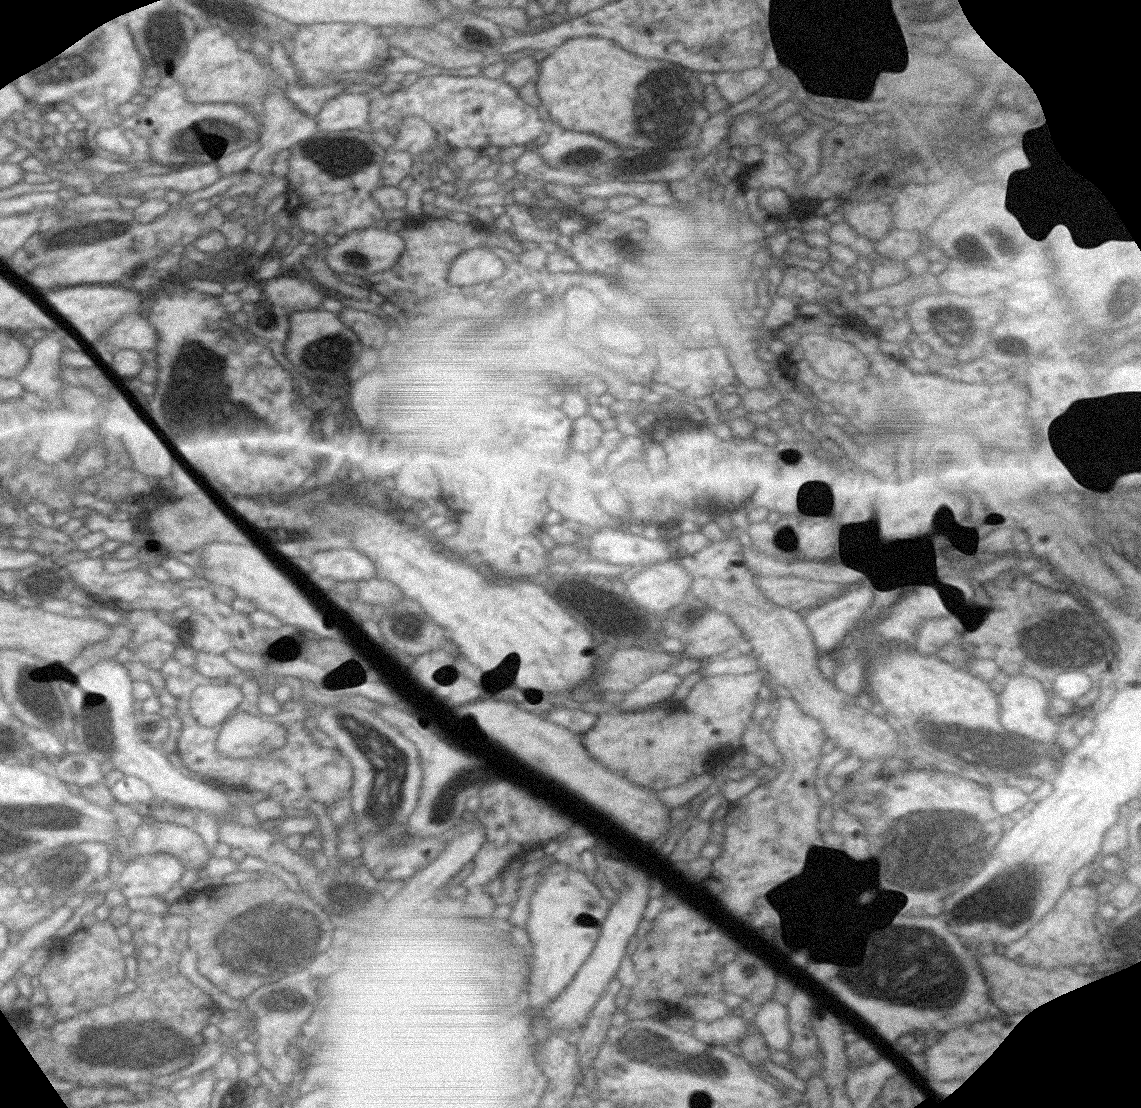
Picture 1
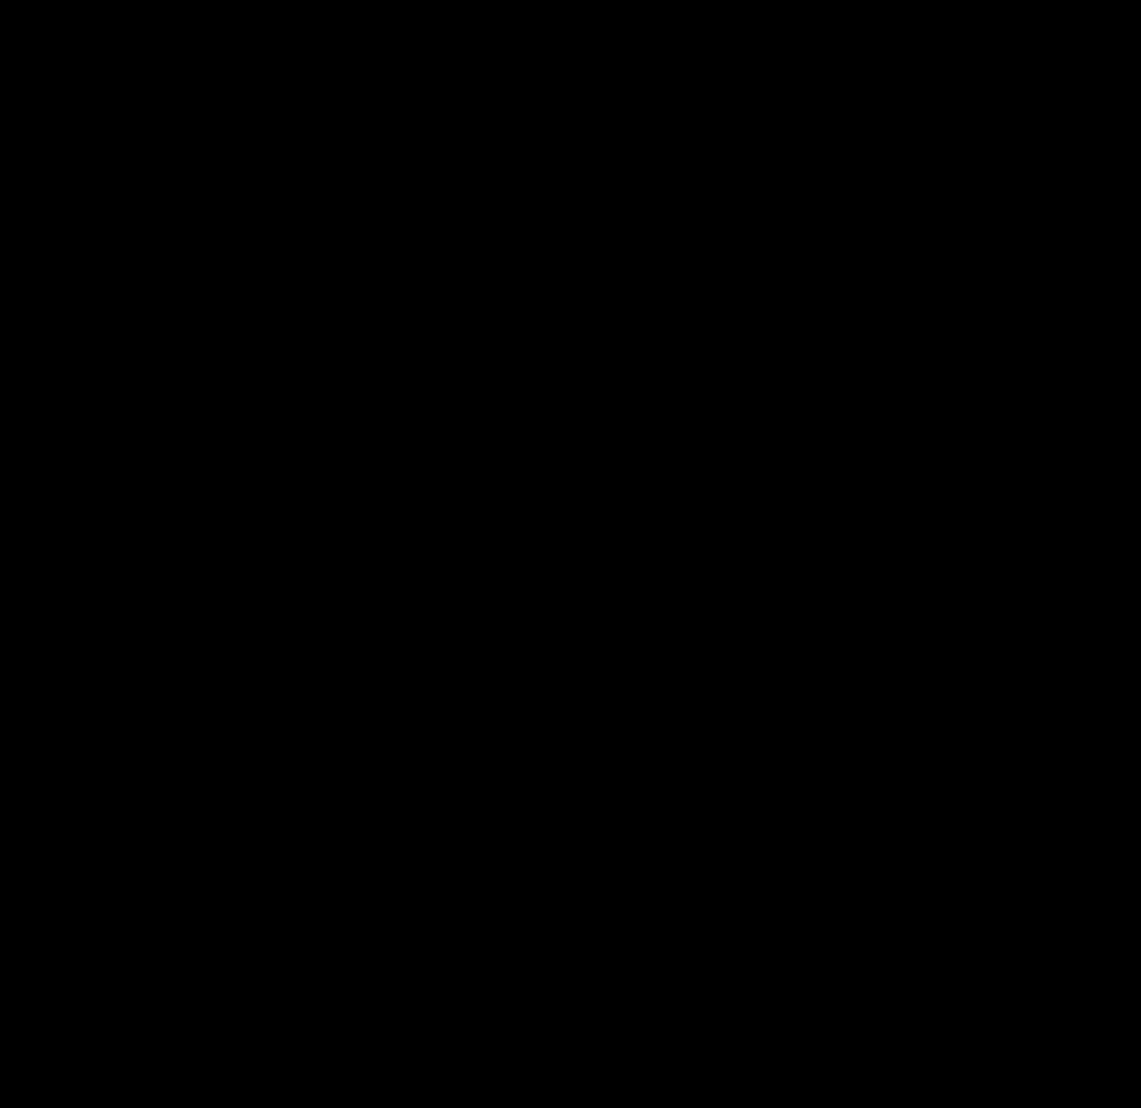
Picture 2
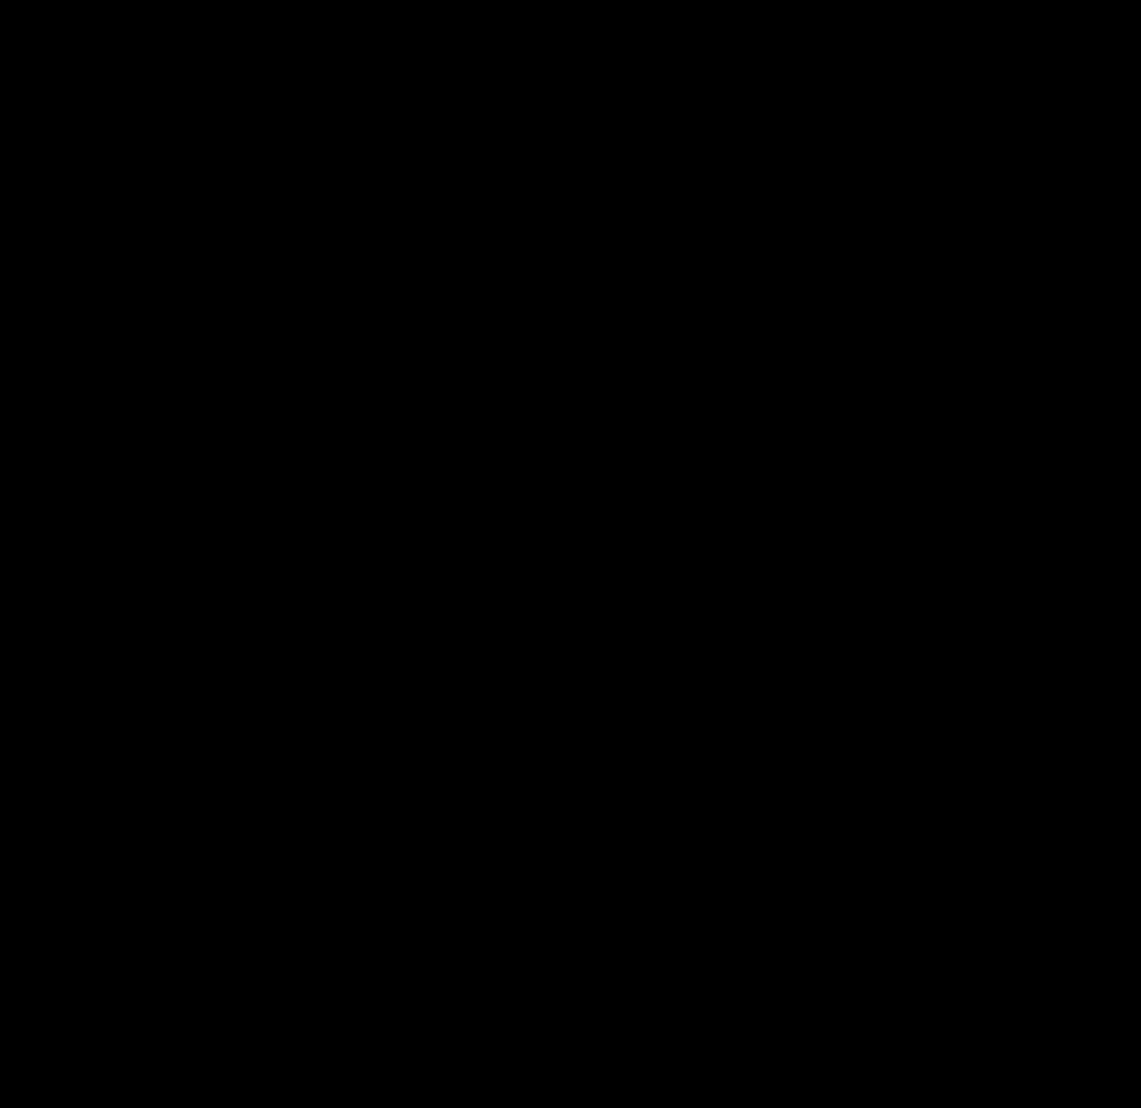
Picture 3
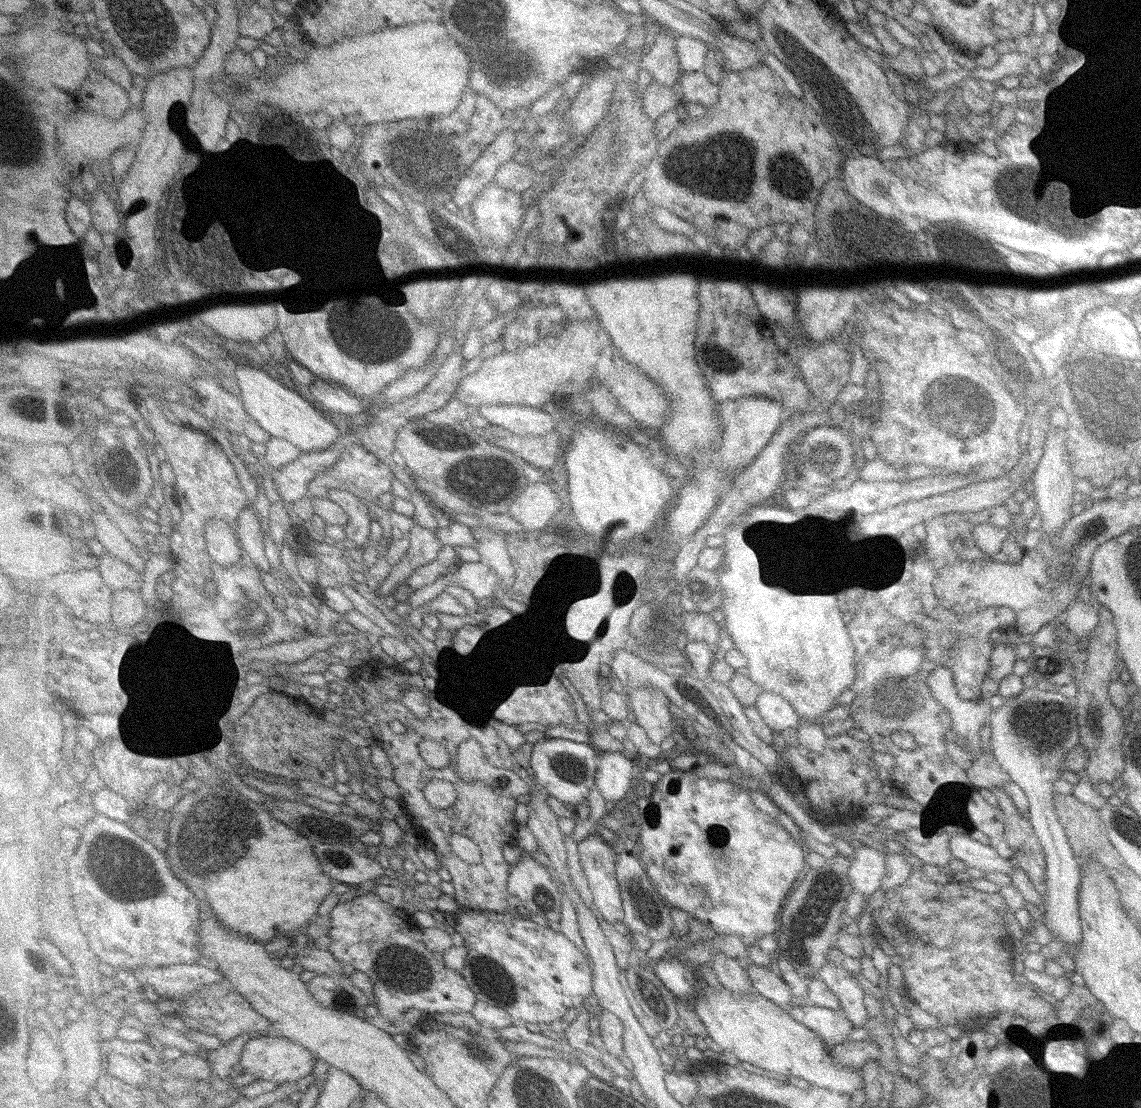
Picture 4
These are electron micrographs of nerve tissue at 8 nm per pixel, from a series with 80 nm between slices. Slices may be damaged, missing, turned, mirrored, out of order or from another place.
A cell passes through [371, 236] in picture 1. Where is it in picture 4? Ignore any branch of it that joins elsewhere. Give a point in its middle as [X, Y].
[530, 883]

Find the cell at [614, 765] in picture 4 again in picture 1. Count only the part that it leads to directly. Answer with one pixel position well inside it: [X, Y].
[364, 391]

